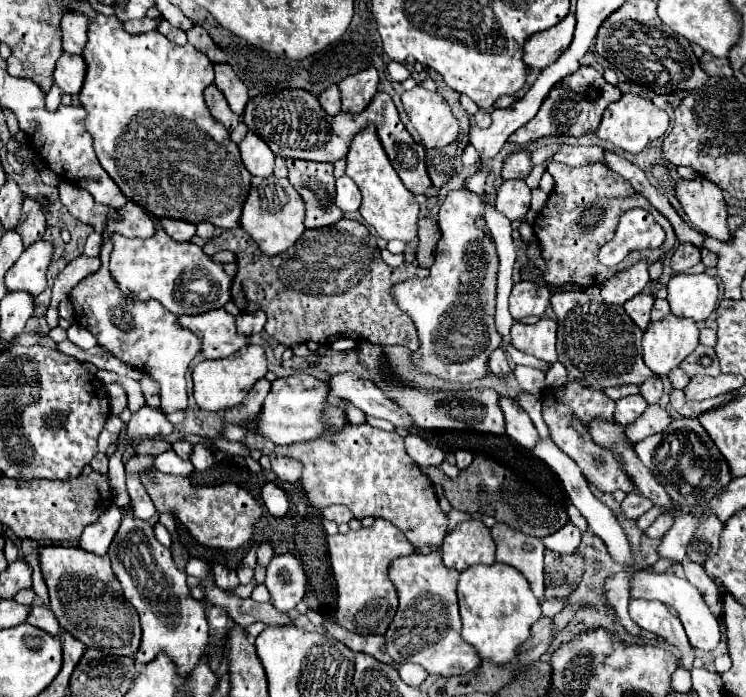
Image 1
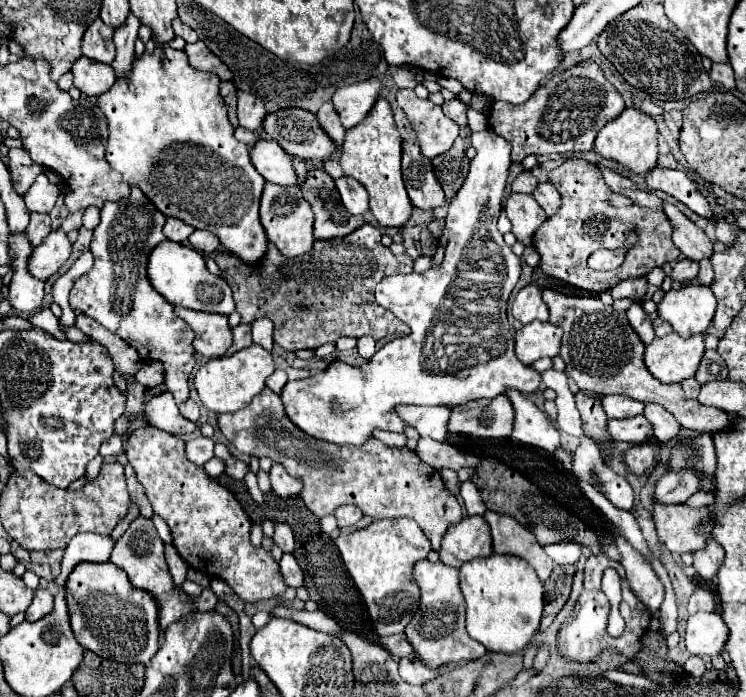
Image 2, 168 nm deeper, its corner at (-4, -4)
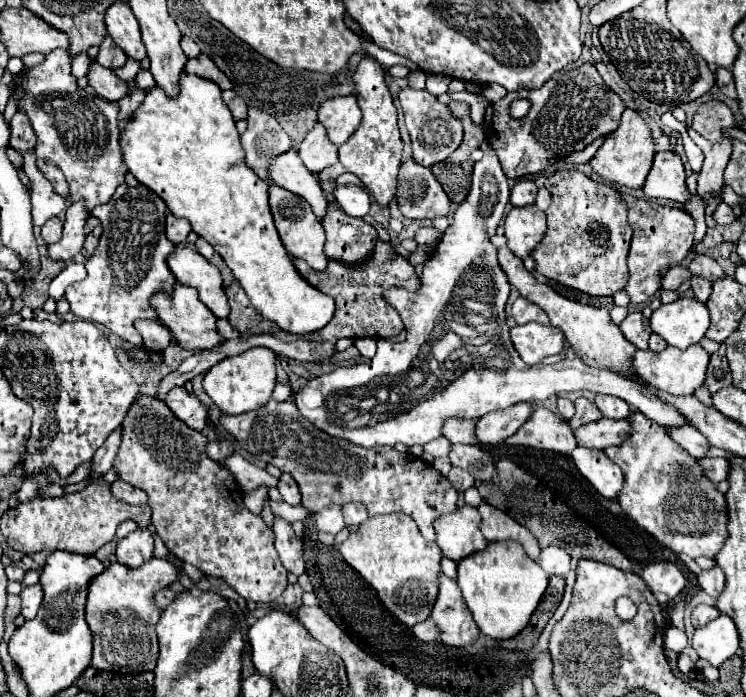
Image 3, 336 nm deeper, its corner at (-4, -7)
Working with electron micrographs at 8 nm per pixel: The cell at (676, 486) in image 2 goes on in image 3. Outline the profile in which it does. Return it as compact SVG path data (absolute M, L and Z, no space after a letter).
M702 458L700 460L702 468L704 468L704 474L708 474L708 478L712 478L712 482L722 482L726 480L728 476L728 470L730 470L730 464L726 458Z

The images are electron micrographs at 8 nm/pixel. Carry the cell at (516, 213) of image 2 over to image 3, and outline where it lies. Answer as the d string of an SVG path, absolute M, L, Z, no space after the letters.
M534 204L512 208L504 218L508 248L518 258L530 256L546 236L546 214Z

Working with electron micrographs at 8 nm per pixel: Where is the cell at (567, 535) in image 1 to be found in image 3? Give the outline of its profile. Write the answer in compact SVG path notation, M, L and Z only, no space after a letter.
M544 548L536 560L546 574L566 576L570 572L570 554L560 548Z

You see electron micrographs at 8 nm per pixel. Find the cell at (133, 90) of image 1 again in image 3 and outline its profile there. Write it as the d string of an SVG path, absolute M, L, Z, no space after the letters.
M186 72L180 78L178 98L168 98L158 86L154 86L146 94L142 106L134 112L128 126L122 128L120 146L128 172L132 172L138 182L154 190L174 216L186 218L192 224L192 230L212 244L264 320L270 320L292 334L316 332L334 318L334 298L316 290L298 274L292 256L284 248L274 226L268 206L268 184L246 166L240 134L220 94L222 92L214 82L206 82L204 78L196 78Z

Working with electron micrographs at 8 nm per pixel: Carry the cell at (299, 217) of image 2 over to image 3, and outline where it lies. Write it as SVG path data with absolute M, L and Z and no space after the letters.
M276 184L270 186L270 208L274 214L274 222L278 228L278 234L286 246L286 250L304 262L308 262L310 268L322 272L328 266L328 256L324 254L324 228L320 220L312 214L312 208L308 202Z

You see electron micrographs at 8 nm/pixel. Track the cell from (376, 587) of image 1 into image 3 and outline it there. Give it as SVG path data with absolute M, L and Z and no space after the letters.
M404 512L372 516L350 532L338 546L344 560L378 592L384 606L406 626L424 622L438 596L438 574L442 550L436 542L422 538L416 522Z

